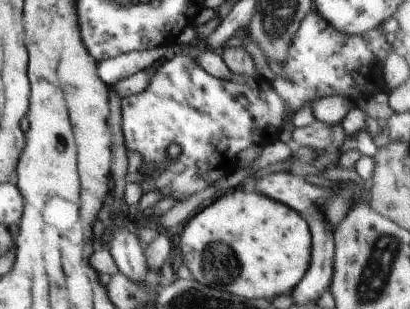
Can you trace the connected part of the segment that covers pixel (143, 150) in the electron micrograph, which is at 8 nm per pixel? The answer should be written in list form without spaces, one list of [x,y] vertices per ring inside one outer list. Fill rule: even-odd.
[[[176,50],[157,66],[157,71],[149,79],[149,85],[135,95],[121,99],[123,110],[123,137],[125,147],[137,152],[142,157],[140,177],[146,184],[145,189],[159,191],[164,197],[172,197],[177,201],[185,201],[237,170],[241,163],[239,153],[249,145],[265,147],[284,138],[283,123],[292,119],[297,109],[289,107],[281,95],[273,89],[272,83],[265,81],[261,89],[259,75],[238,75],[231,73],[229,79],[212,77],[189,55]],[[171,143],[181,145],[181,153],[177,159],[169,159],[168,148]]]

